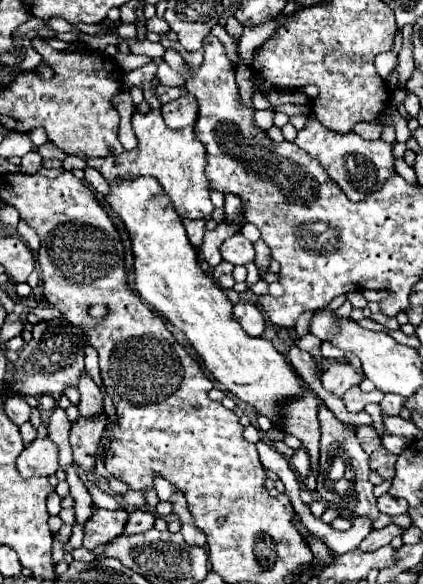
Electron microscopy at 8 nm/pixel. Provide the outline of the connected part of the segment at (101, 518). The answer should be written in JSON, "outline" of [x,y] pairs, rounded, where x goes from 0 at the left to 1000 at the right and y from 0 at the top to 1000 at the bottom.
{"outline":[[[225,872],[210,896],[201,896],[201,940],[225,940],[234,930],[258,930],[277,916],[291,913],[291,902],[305,889],[305,878],[296,872],[258,875],[258,872]]]}

